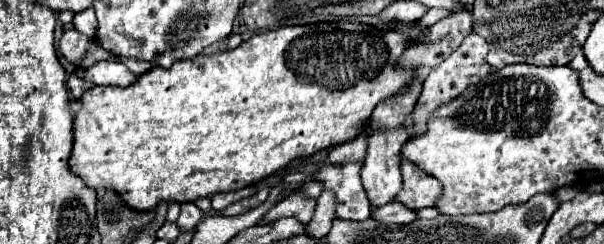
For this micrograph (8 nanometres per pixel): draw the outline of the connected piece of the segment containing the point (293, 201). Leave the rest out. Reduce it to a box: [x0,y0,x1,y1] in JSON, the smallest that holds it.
[261,192,315,224]

